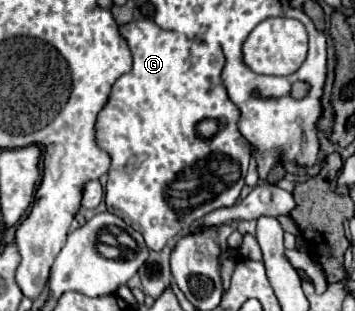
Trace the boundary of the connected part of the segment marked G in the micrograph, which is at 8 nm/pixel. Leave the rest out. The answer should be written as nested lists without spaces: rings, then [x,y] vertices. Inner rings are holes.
[[[151,19],[131,21],[119,27],[133,55],[133,69],[121,75],[111,87],[111,95],[97,115],[95,141],[111,157],[111,167],[105,185],[107,211],[121,217],[129,227],[139,231],[149,251],[161,251],[203,215],[231,207],[237,203],[251,161],[251,145],[239,131],[239,109],[227,97],[221,81],[225,57],[217,41],[189,39],[183,33],[167,31]],[[215,119],[219,129],[213,137],[203,137],[197,131],[199,121]]]

